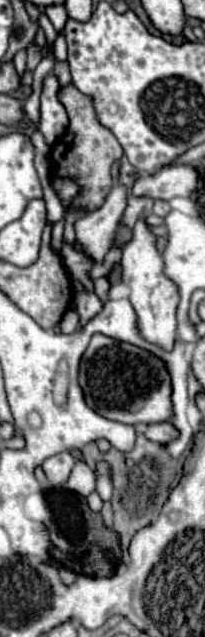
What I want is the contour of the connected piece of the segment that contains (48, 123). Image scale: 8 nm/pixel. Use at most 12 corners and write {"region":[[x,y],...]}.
{"region":[[48,74],[38,130],[54,146],[68,128],[58,78]]}

